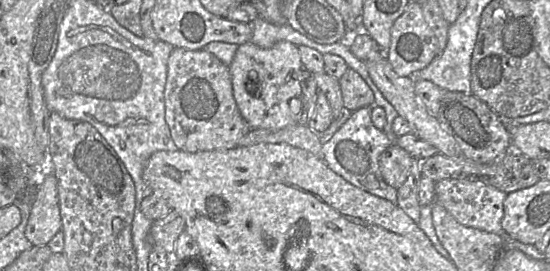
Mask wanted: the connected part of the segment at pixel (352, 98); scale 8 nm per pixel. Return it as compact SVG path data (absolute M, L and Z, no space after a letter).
M347 69L338 81L346 109L355 111L374 103L373 91L359 73L353 69Z

